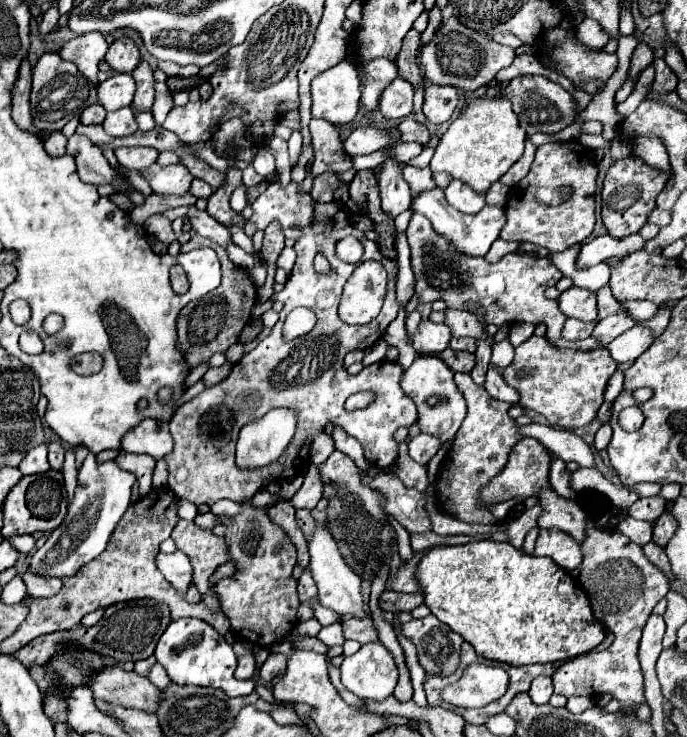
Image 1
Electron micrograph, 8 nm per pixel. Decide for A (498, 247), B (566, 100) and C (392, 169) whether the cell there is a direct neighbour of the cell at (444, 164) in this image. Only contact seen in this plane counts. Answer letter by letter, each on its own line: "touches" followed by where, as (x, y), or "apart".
A: apart
B: touches (515, 113)
C: apart

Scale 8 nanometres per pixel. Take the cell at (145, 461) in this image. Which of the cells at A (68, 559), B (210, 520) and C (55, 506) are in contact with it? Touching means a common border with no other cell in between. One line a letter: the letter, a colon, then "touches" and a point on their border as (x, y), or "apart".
A: touches (118, 465)
B: apart
C: apart

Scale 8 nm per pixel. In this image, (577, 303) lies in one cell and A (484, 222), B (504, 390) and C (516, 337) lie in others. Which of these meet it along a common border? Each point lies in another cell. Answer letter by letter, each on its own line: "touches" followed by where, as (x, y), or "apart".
A: apart
B: apart
C: apart

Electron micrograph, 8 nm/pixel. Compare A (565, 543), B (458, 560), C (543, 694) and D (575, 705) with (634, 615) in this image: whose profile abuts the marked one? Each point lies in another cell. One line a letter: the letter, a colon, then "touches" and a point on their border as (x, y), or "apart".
A: touches (581, 555)
B: touches (590, 604)
C: touches (552, 685)
D: touches (583, 695)

